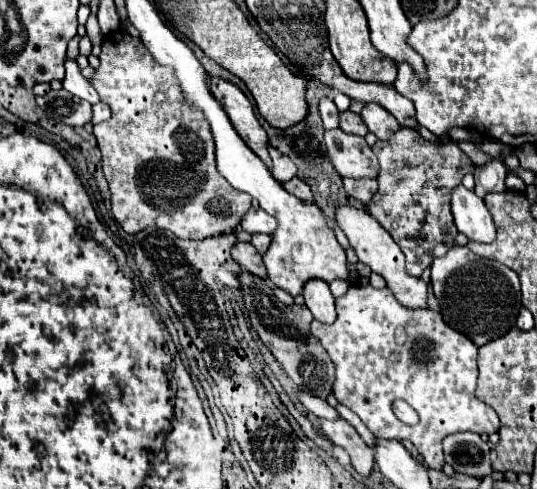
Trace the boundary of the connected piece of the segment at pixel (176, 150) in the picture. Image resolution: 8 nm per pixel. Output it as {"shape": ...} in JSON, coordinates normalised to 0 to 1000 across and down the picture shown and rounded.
{"shape":[[[212,65],[194,78],[186,139],[168,160],[168,172],[209,225],[205,245],[175,258],[175,278],[190,311],[190,348],[205,380],[209,438],[242,479],[261,474],[272,462],[309,466],[335,474],[328,483],[350,491],[380,491],[399,479],[443,466],[451,442],[466,429],[466,401],[436,389],[402,348],[399,335],[399,286],[380,237],[365,225],[350,225],[339,213],[320,147],[291,135],[264,94],[261,78],[238,65]]]}

